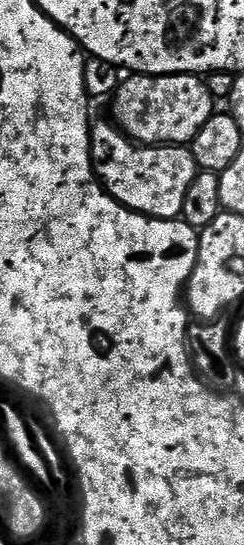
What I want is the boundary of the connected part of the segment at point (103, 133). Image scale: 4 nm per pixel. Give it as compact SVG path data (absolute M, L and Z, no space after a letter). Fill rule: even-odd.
M112 122L92 124L91 157L93 171L105 192L117 203L122 203L128 211L137 211L148 215L150 219L176 219L183 209L183 200L187 198L187 189L195 181L199 170L192 150L185 145L142 145L133 142L120 127Z

